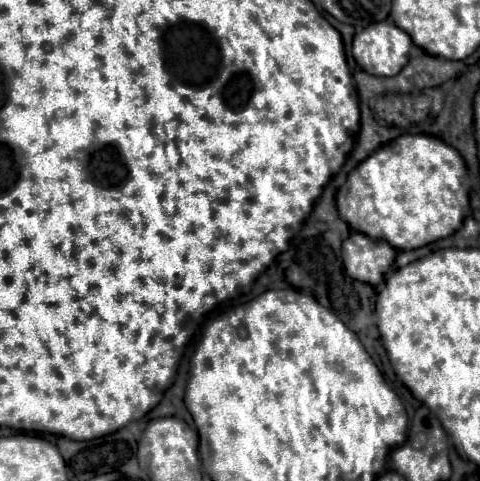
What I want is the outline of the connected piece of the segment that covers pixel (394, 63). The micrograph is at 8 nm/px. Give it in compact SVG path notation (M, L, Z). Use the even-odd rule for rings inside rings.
M385 20L365 27L353 38L353 58L375 76L395 76L409 60L411 38Z

